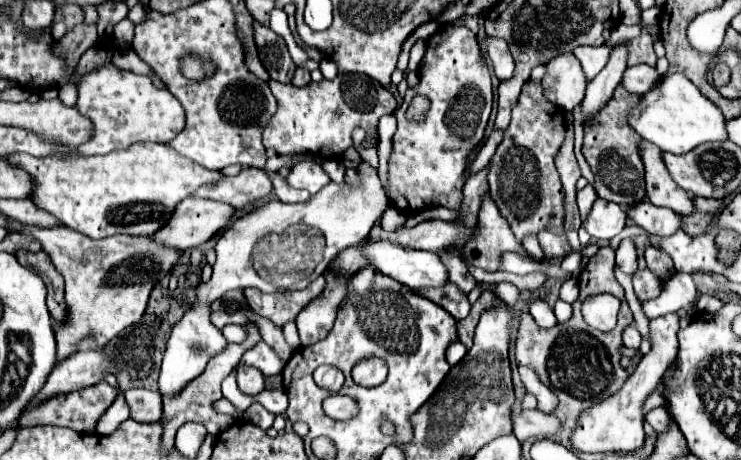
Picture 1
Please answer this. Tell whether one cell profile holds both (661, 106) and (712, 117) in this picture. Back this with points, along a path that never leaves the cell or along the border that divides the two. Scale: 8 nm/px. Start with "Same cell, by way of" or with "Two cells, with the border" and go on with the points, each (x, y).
Same cell, by way of (684, 105)

